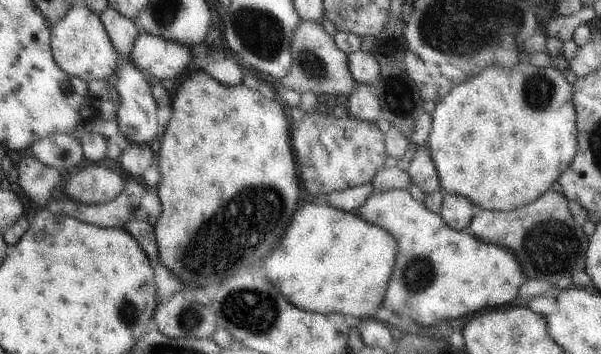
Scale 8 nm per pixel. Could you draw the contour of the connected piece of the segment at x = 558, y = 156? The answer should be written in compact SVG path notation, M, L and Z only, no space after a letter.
M526 59L520 60L511 69L490 66L483 69L481 74L462 82L436 105L432 114L432 129L426 142L433 164L438 172L440 186L443 194L467 198L476 209L493 210L496 212L510 212L525 207L541 197L546 191L551 190L551 185L569 168L574 161L578 149L578 130L576 125L576 111L573 103L573 88L561 73L561 64L539 68L530 65Z

